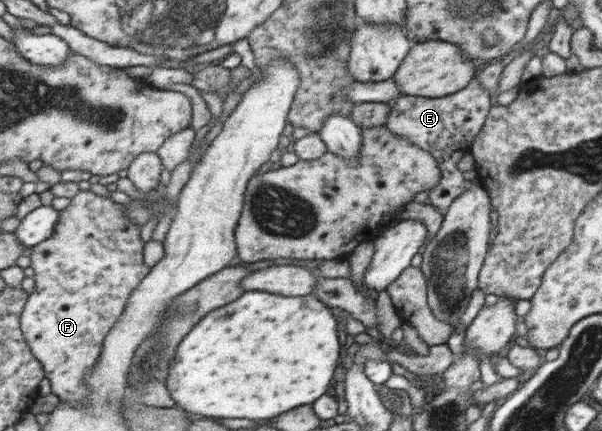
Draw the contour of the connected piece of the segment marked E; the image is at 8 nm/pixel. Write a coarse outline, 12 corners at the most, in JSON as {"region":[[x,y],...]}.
{"region":[[473,78],[448,96],[399,95],[385,126],[436,158],[443,213],[467,189],[455,164],[491,105]]}

